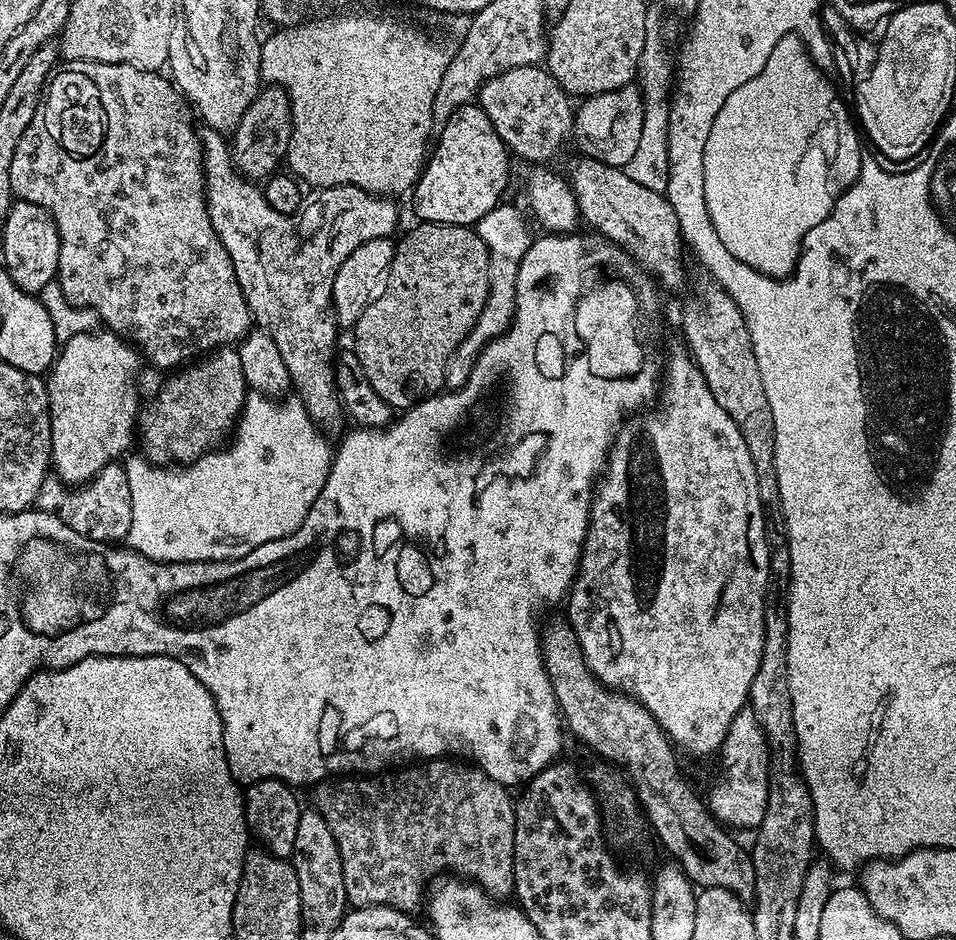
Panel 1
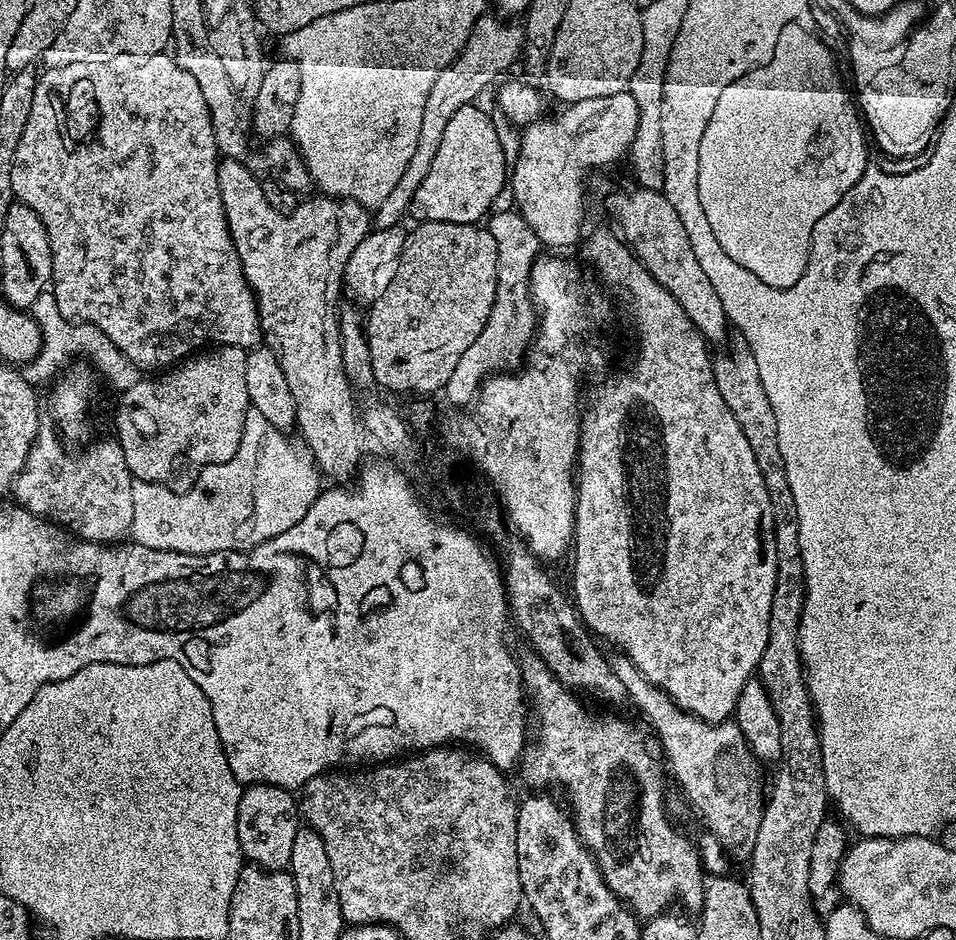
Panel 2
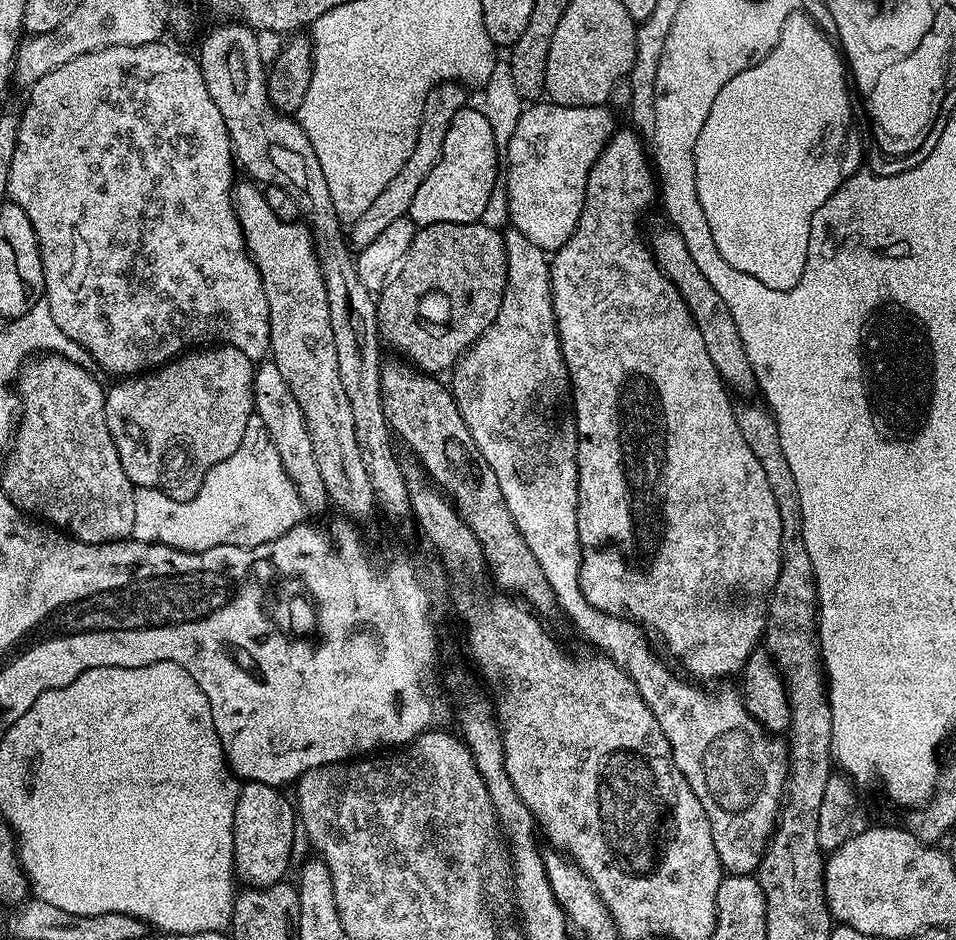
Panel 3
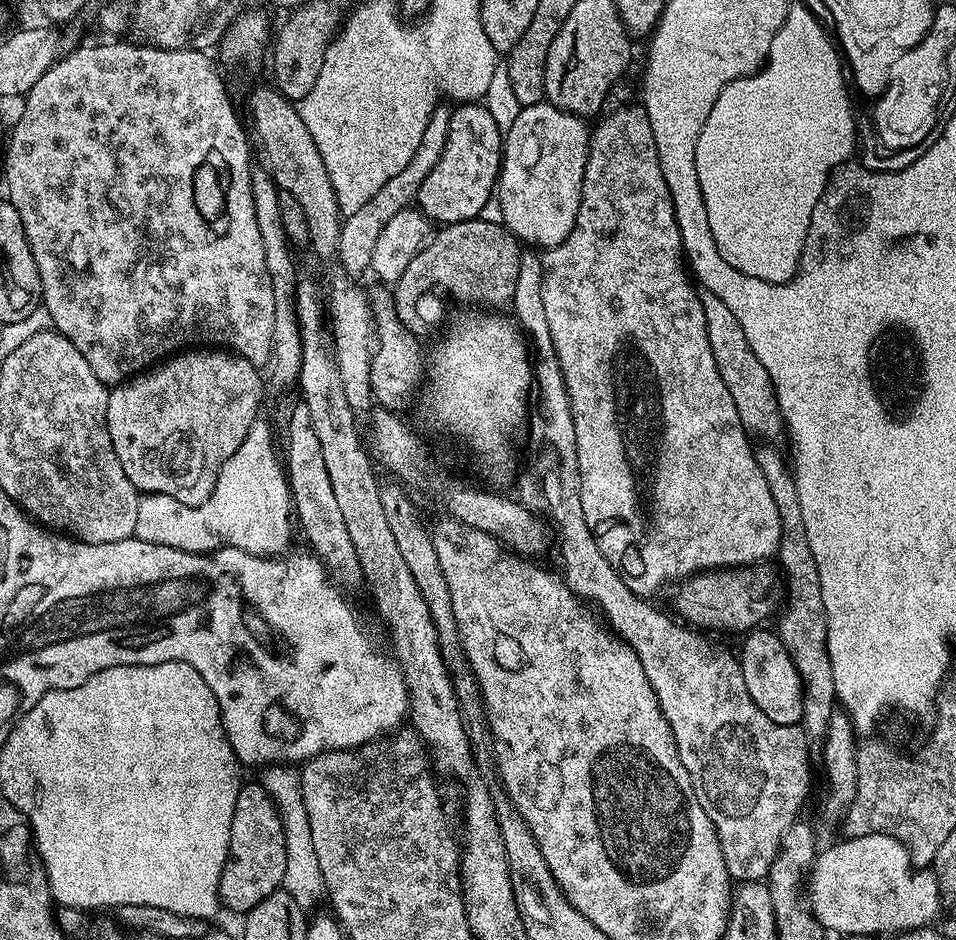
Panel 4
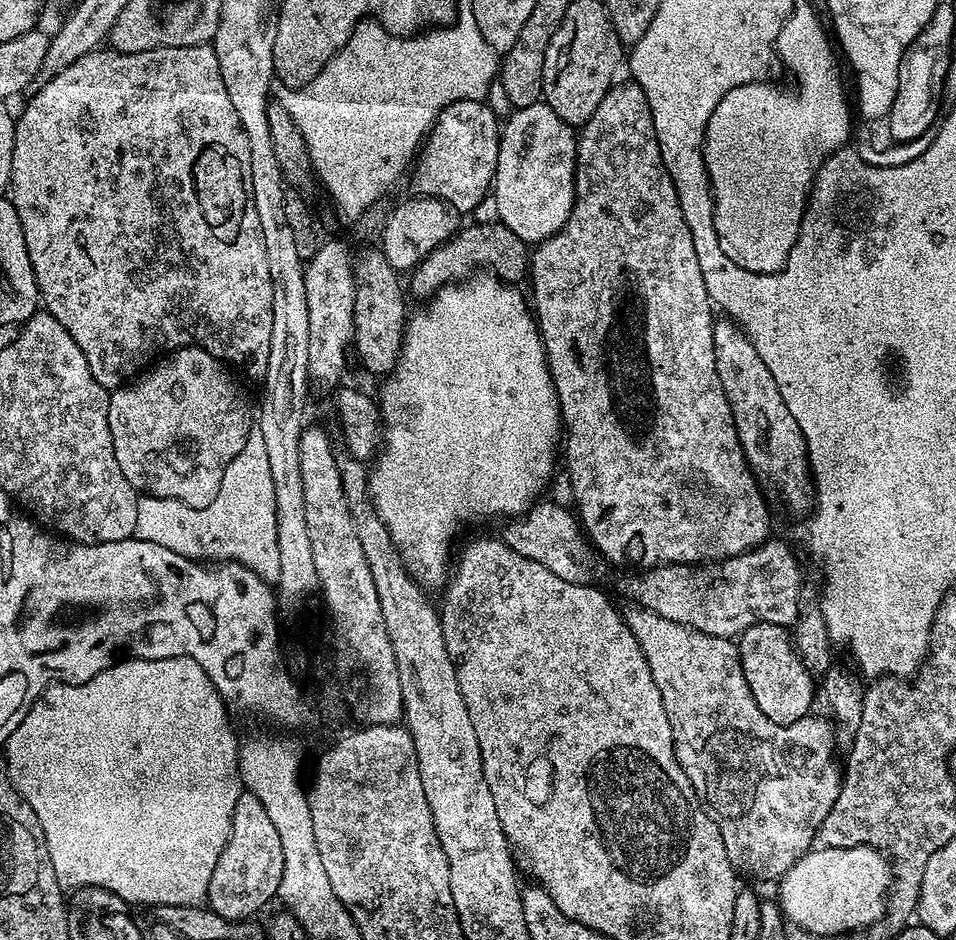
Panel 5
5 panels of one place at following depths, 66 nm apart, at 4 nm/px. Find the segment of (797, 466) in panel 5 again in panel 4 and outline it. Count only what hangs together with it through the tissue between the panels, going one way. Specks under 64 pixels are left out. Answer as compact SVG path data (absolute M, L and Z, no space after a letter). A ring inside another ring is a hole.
M701 291L699 295L706 316L706 338L710 338L710 354L714 354L714 366L718 366L718 374L722 374L726 390L730 390L730 398L734 398L734 407L738 410L738 418L744 423L745 432L753 437L761 436L759 439L764 442L775 441L775 436L779 432L781 435L785 426L772 379L770 374L766 374L766 366L762 366L762 362L758 362L758 354L750 350L750 342L746 342L746 334L737 316L725 306L722 298L714 298L714 294L706 291Z

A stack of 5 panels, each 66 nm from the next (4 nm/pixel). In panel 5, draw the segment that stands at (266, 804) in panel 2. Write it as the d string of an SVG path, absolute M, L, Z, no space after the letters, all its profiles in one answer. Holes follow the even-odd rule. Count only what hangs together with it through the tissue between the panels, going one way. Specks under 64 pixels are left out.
M247 790L241 791L238 802L234 805L234 818L230 826L230 838L218 854L218 866L214 866L214 874L210 874L207 907L213 908L222 918L237 922L247 921L255 912L260 912L271 900L277 899L276 891L282 880L282 841L278 838L278 829L270 814L266 814L266 806L254 798Z

